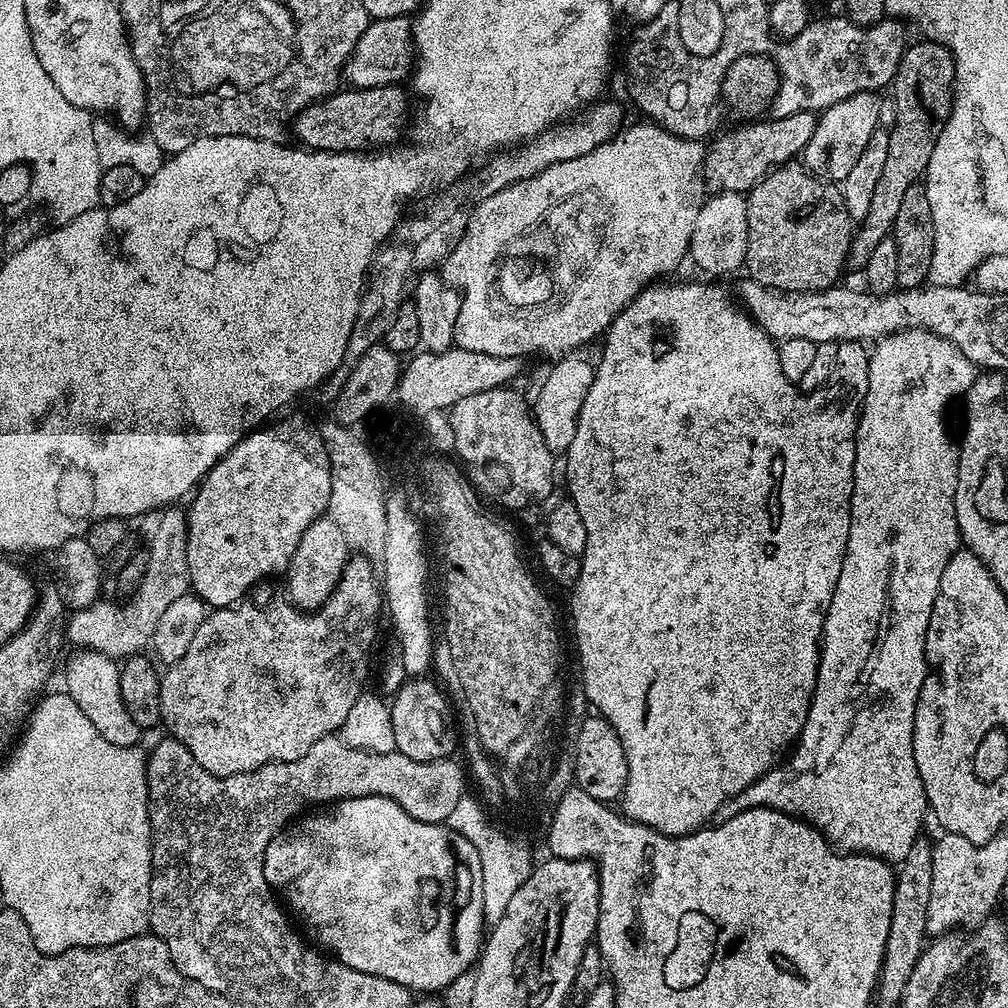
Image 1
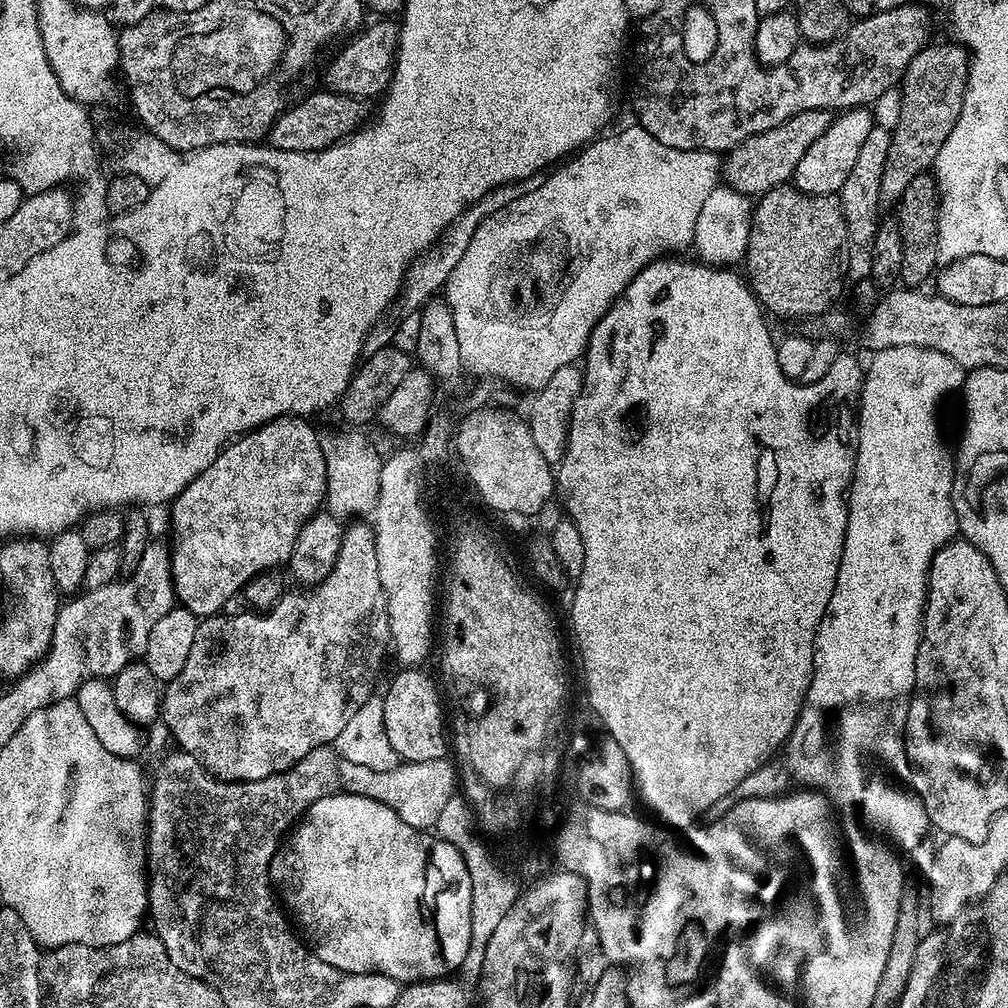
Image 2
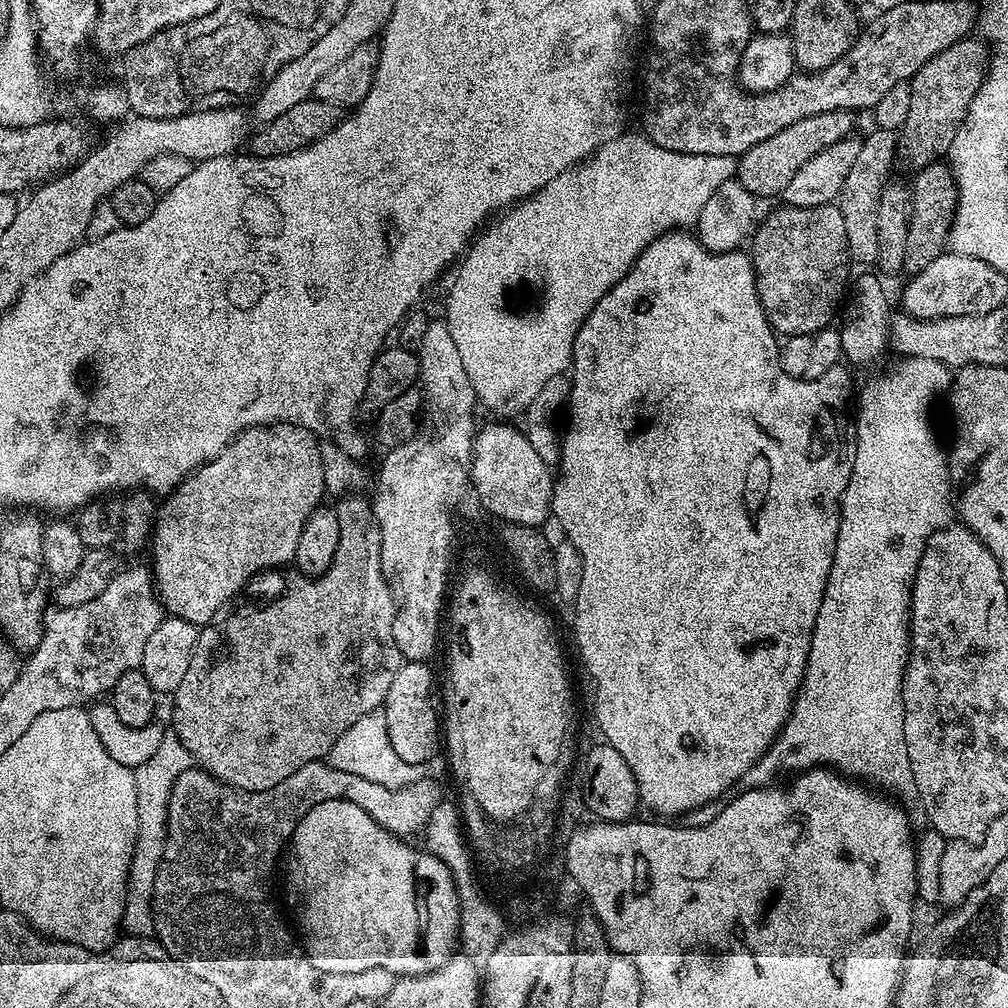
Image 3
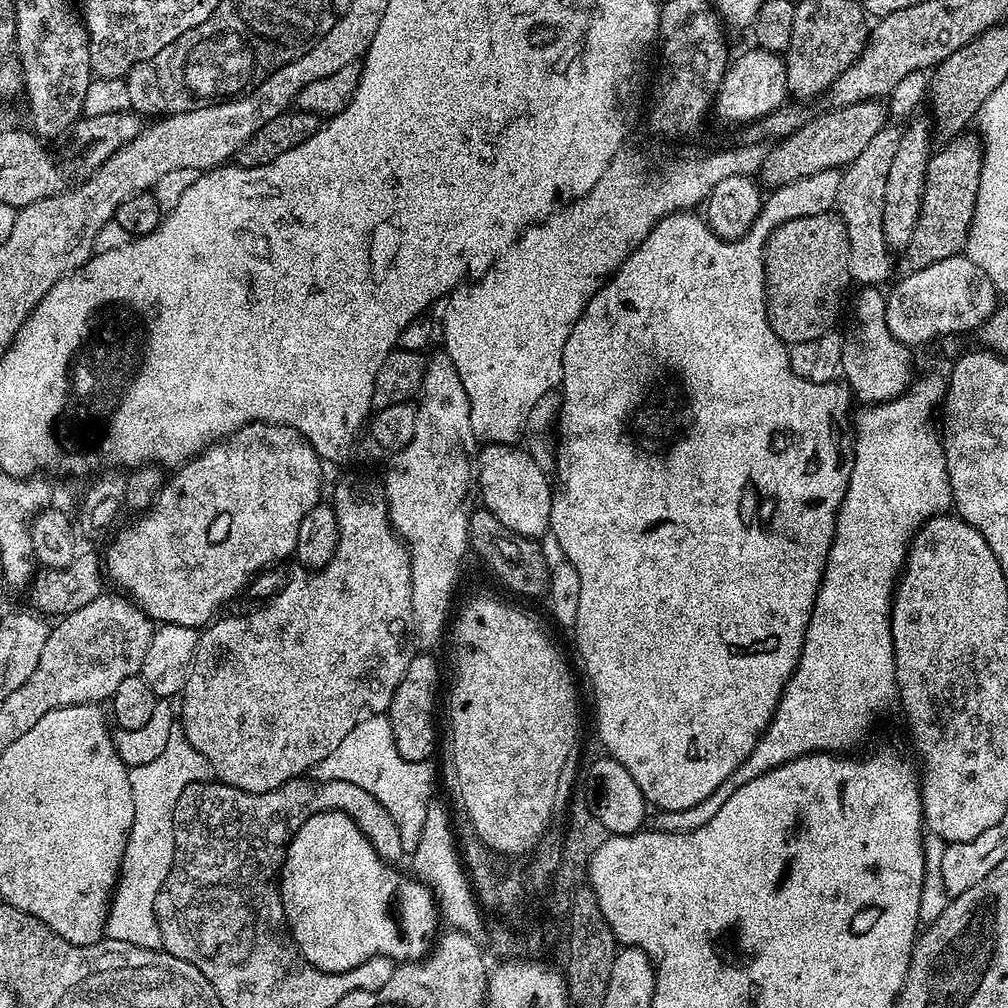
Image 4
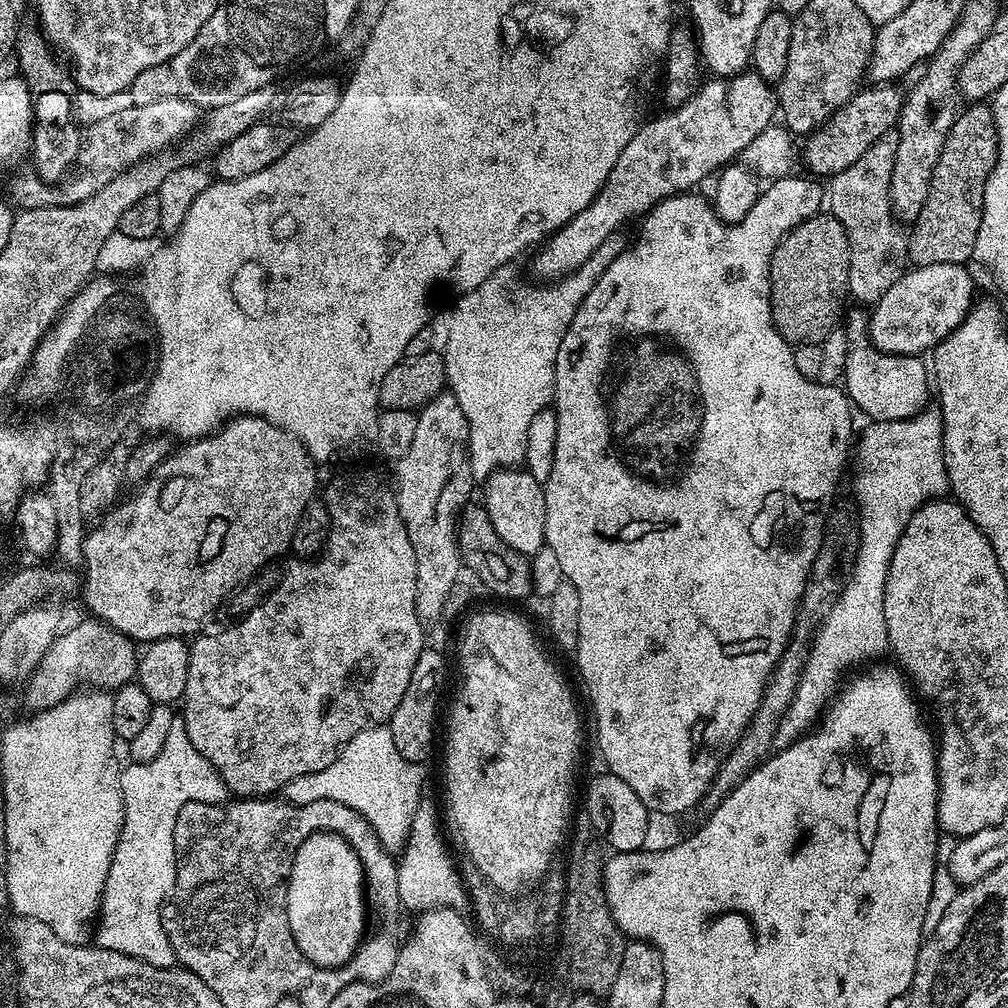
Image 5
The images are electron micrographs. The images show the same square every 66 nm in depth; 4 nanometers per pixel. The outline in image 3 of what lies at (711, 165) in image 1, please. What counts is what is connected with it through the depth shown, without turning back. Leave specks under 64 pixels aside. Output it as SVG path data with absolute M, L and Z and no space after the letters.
M827 112L826 114L814 114L810 118L802 118L802 122L794 122L792 126L780 130L773 137L758 142L738 157L735 179L740 181L746 190L750 190L753 196L779 197L790 186L790 178L814 158L822 150L834 146L834 142L847 140L853 135L853 113L850 112Z

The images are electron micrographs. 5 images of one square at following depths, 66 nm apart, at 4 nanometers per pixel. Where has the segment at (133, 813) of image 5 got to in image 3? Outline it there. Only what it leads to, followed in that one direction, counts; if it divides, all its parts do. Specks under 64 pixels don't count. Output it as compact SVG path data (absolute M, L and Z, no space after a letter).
M175 732L163 733L161 745L148 762L135 769L136 789L138 790L138 838L134 846L134 854L128 871L128 899L124 902L124 918L122 928L125 933L134 936L151 937L154 932L152 915L152 887L158 874L160 859L164 853L164 839L168 833L168 802L170 790L178 778L194 761L191 754L182 746Z

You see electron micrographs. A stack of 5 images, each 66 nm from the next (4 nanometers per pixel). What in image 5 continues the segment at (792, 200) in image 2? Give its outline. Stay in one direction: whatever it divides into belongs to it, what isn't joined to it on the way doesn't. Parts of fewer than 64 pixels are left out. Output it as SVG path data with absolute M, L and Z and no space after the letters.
M812 216L780 239L770 262L770 302L772 322L787 344L824 341L841 323L844 299L847 301L849 296L848 239L836 216Z

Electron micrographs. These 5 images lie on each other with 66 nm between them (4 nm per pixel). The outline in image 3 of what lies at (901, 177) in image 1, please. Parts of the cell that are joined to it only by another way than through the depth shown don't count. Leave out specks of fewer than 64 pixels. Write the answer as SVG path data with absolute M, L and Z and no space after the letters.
M965 38L954 42L942 54L934 54L922 70L918 70L912 76L908 88L908 109L904 112L904 125L898 128L898 156L911 170L919 170L927 164L937 163L941 158L947 157L950 146L970 110L970 102L974 102L974 94L982 86L985 76L988 74L988 65L990 63L990 48L983 39Z

